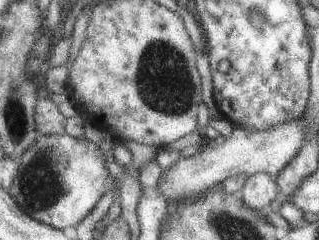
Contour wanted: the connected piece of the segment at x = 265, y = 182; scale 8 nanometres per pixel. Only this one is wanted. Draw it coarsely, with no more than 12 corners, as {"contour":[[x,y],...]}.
{"contour":[[248,176],[238,198],[248,208],[268,212],[278,194],[276,178]]}

